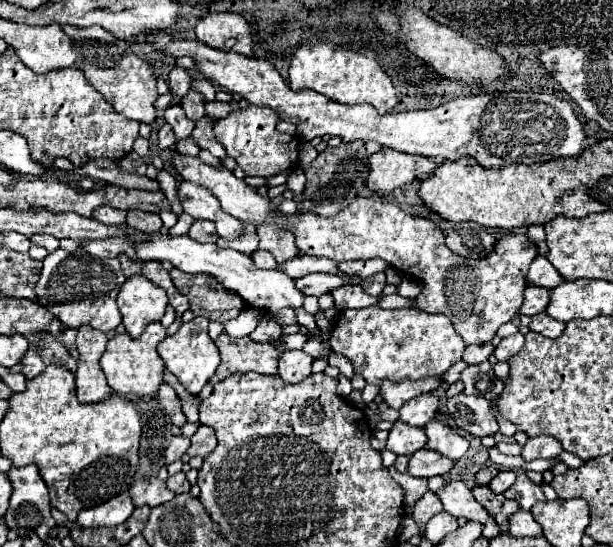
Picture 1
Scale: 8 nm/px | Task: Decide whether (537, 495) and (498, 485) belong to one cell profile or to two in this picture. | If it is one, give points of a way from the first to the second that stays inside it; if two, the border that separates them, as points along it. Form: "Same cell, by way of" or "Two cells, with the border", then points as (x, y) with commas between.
Two cells, with the border (503, 494), (504, 492), (506, 492), (506, 490), (508, 490), (508, 488), (510, 488), (510, 486), (512, 486), (512, 484), (514, 484), (517, 476)

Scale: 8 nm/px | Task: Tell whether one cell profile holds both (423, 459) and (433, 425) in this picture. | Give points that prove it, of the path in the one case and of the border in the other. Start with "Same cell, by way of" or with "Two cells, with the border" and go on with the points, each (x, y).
Two cells, with the border (424, 447), (430, 450), (435, 450), (436, 452), (439, 452), (440, 454), (446, 456), (446, 458), (451, 458), (455, 461)

